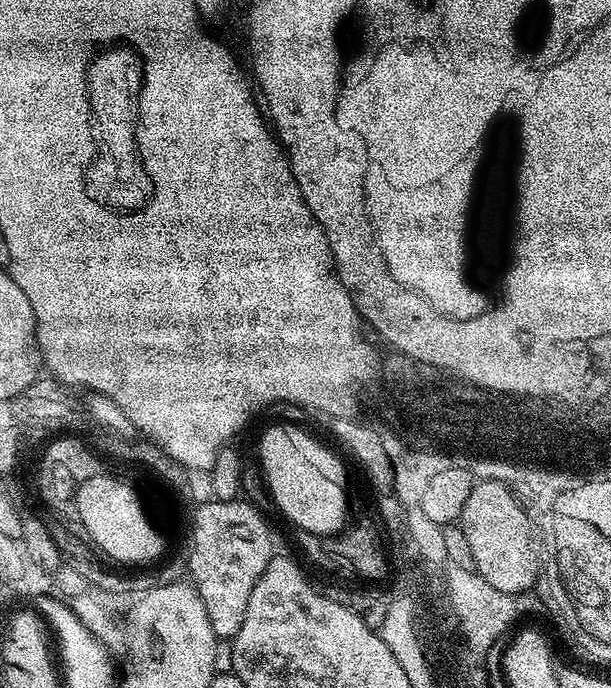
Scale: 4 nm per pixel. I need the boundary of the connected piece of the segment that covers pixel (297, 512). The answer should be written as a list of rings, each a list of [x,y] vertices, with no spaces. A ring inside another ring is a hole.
[[[277,423],[264,432],[260,440],[260,464],[264,467],[264,476],[268,479],[268,488],[272,491],[272,500],[284,511],[290,523],[302,531],[308,531],[321,537],[335,537],[345,531],[344,519],[348,516],[348,496],[344,488],[332,476],[320,469],[320,464],[308,453],[308,436],[303,427],[295,423]]]

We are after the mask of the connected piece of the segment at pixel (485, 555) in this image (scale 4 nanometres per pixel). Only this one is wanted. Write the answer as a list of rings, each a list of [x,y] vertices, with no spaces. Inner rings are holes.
[[[497,480],[473,483],[470,499],[472,502],[476,500],[476,520],[486,518],[486,522],[476,522],[476,540],[471,542],[484,576],[497,588],[508,592],[528,592],[535,589],[536,579],[540,576],[540,552],[536,549],[538,529],[533,517],[530,514],[528,517],[528,512],[520,505],[518,497]],[[484,526],[488,530],[488,542],[480,544]]]

